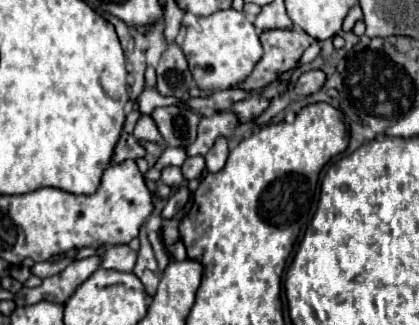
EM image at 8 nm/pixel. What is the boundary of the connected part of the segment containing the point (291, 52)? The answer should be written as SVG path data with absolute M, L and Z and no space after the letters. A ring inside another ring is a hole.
M294 28L292 32L264 32L260 36L260 42L264 46L264 56L248 80L238 84L238 88L244 88L248 92L262 90L282 72L294 68L302 52L312 44L312 38L300 28Z

